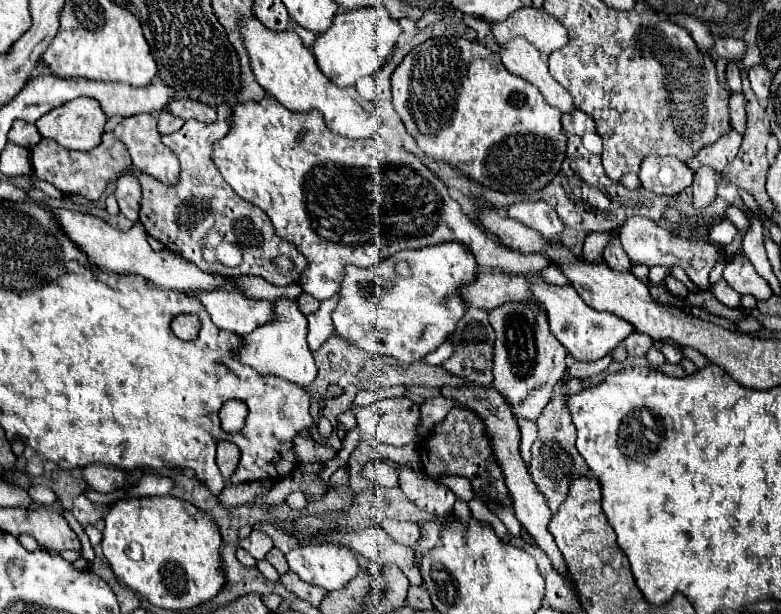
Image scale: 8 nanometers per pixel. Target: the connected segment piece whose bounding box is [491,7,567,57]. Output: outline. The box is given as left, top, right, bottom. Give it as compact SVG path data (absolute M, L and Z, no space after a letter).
M523 7L511 13L503 23L493 23L491 29L497 45L505 45L515 37L525 37L543 57L549 57L567 43L567 29L543 9L535 7Z

